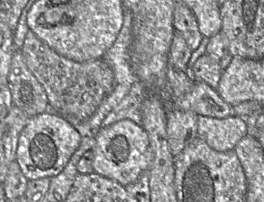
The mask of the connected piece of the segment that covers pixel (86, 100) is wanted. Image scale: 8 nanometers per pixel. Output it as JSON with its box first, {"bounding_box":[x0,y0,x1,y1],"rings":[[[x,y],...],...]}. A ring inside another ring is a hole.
{"bounding_box":[21,29,114,121],"rings":[[[30,29],[21,52],[27,67],[45,89],[48,99],[46,113],[86,121],[114,89],[114,72],[103,58],[86,62],[69,59],[49,47]]]}

